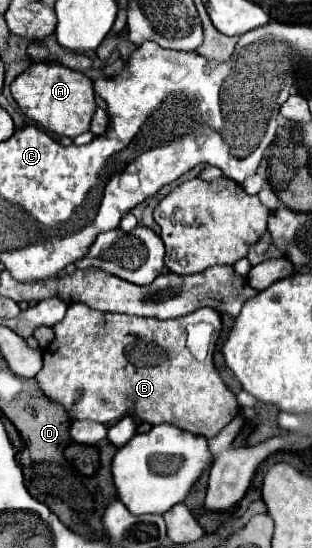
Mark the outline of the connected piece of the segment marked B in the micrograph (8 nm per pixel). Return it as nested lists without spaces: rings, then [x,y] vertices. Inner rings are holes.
[[[72,303],[68,305],[66,317],[52,327],[56,337],[44,349],[44,369],[36,375],[36,381],[48,399],[60,403],[78,421],[96,421],[106,425],[120,421],[122,417],[132,417],[134,421],[146,421],[150,425],[172,423],[184,431],[212,439],[238,415],[240,405],[236,395],[220,379],[212,357],[206,357],[206,361],[200,363],[186,347],[186,325],[200,321],[212,323],[216,331],[222,329],[220,315],[218,311],[212,311],[212,307],[202,307],[178,319],[160,321],[92,311],[84,303]]]

